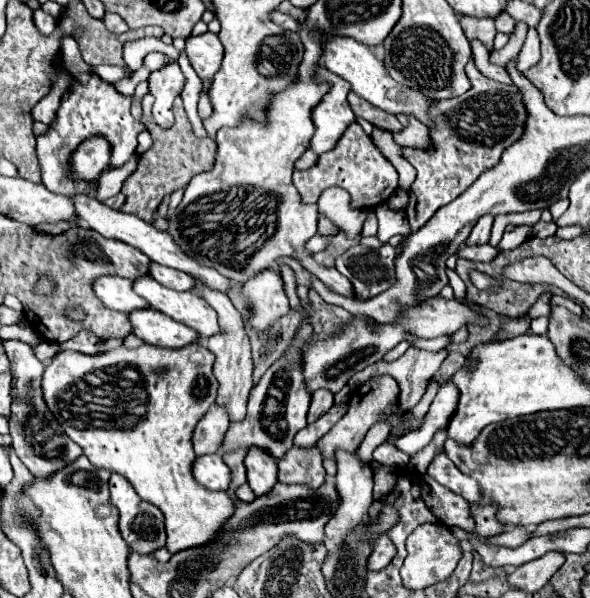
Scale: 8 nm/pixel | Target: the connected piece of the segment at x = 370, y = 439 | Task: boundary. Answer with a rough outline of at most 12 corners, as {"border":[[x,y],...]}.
{"border":[[386,421],[374,424],[357,449],[364,462],[386,441],[391,427]]}

